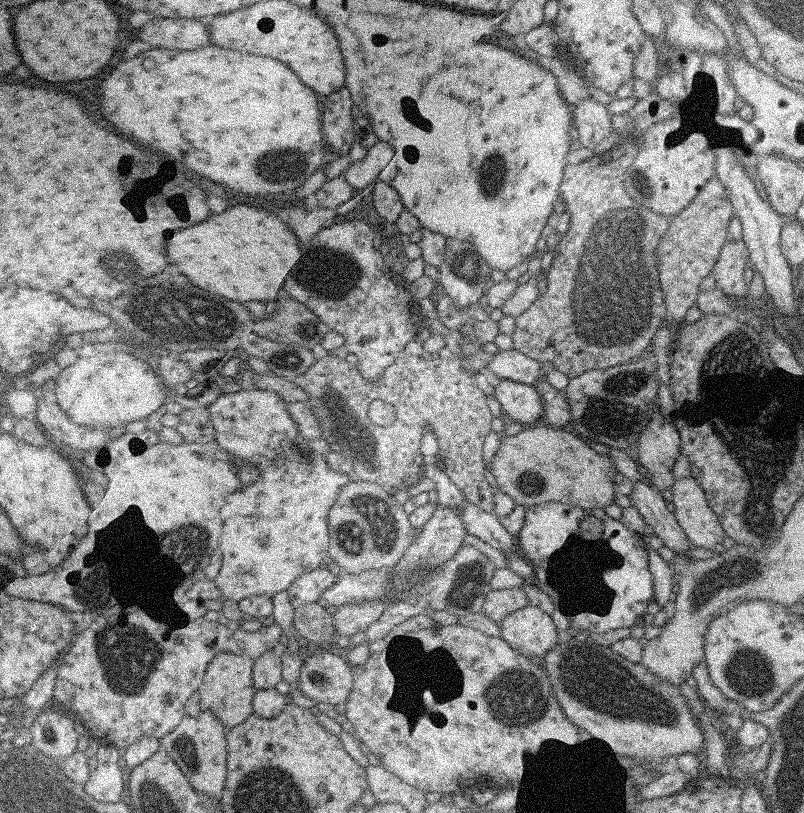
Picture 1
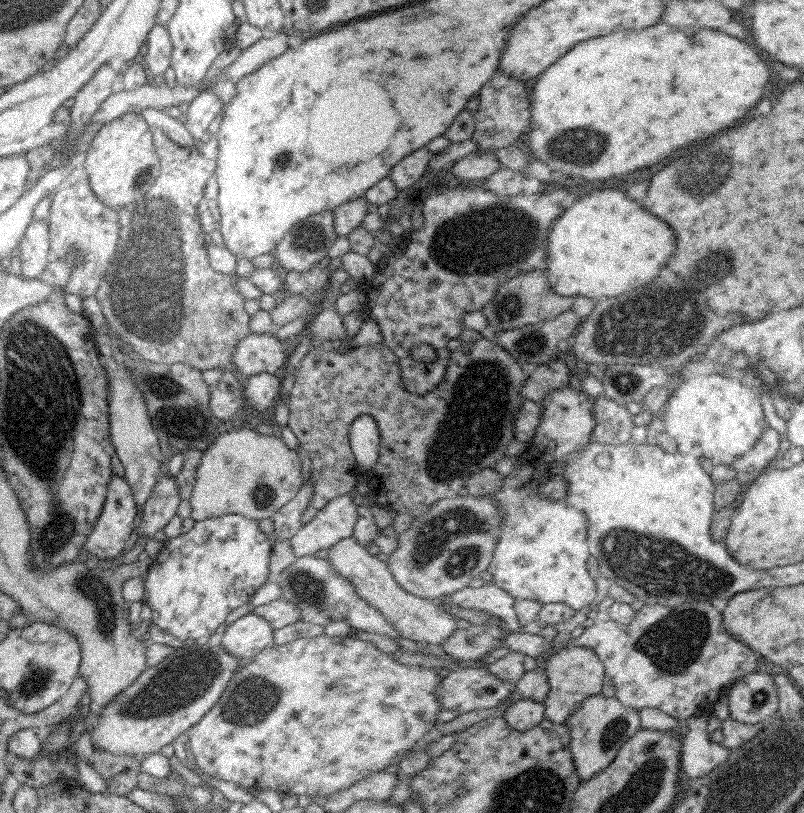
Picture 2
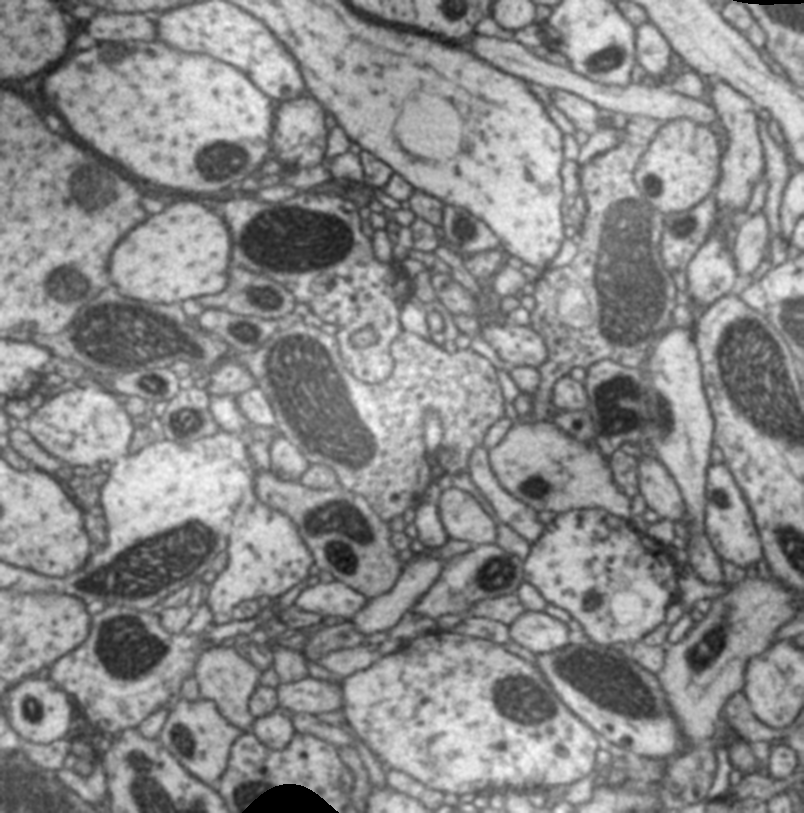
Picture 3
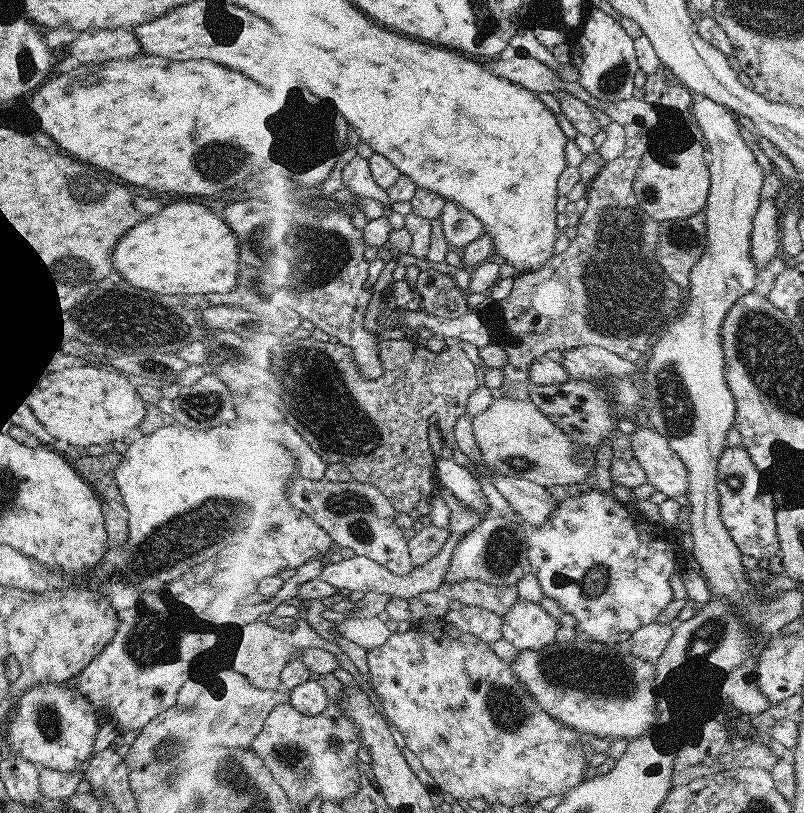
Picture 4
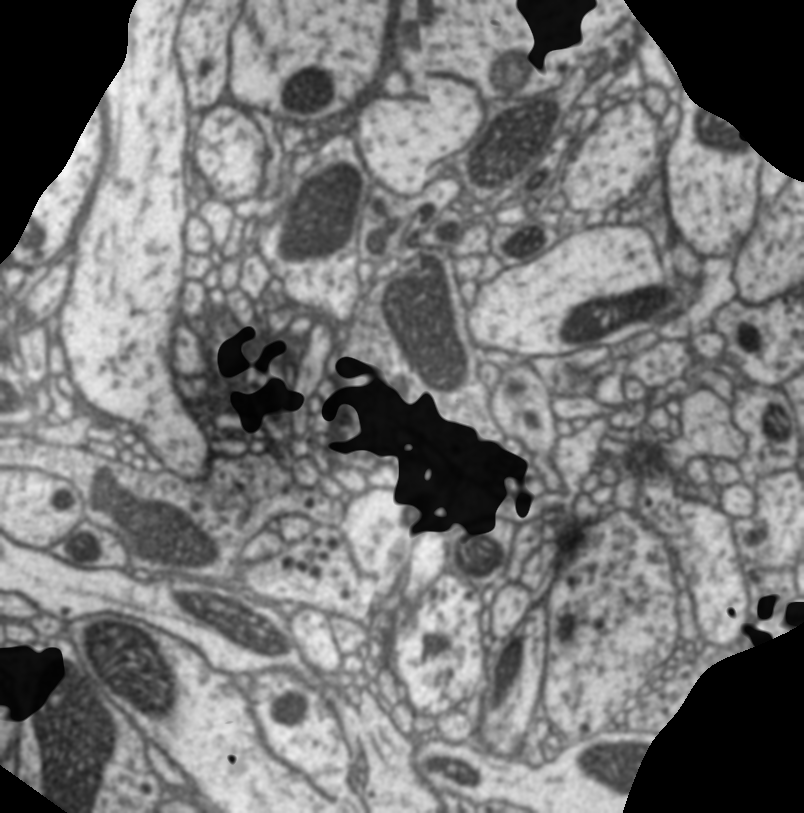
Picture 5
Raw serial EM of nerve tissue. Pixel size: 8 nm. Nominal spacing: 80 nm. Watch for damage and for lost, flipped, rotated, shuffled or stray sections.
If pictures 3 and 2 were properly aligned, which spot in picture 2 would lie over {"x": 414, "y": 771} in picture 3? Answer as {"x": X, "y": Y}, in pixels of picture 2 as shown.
{"x": 358, "y": 768}

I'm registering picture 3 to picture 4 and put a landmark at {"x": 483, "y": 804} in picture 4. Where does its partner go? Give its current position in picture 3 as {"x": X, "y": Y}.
{"x": 492, "y": 791}

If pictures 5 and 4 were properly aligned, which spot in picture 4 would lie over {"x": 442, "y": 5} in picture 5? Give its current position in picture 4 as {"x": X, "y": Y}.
{"x": 59, "y": 195}

